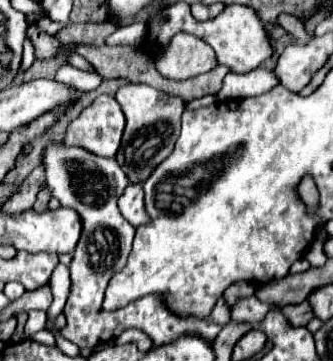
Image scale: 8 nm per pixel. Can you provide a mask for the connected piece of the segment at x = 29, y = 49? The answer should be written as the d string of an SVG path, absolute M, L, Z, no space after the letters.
M26 38L23 44L23 56L20 66L20 72L24 73L26 69L29 69L35 60L35 49L30 39Z

